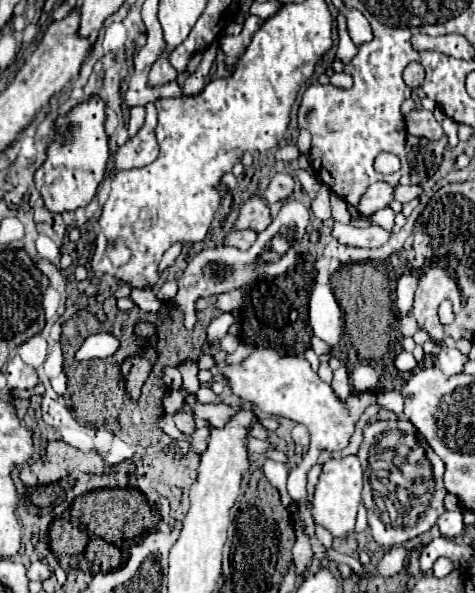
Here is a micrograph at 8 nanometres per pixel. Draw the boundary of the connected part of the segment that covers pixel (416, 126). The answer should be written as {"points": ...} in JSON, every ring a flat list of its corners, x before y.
{"points":[[415,109,405,117,405,123,407,123,407,133,409,135,425,137,425,139,431,139,431,141,439,141,439,137,443,137,441,123,435,121,431,111]]}

